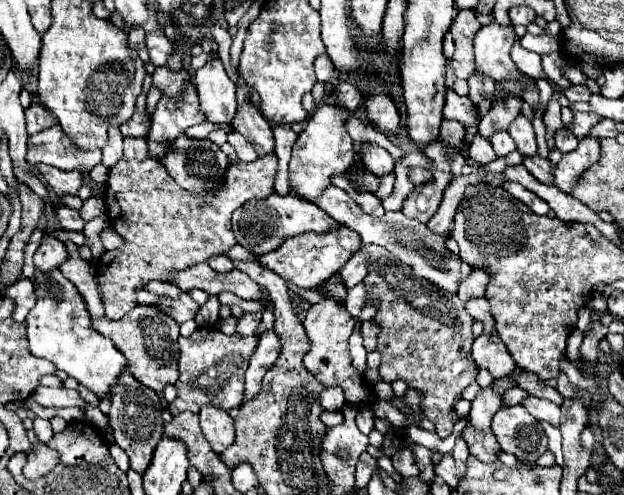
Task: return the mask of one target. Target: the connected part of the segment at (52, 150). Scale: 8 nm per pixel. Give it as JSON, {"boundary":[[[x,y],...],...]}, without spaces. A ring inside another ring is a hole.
{"boundary":[[[60,126],[46,128],[34,136],[28,136],[28,164],[50,164],[62,170],[80,170],[90,172],[96,164],[102,162],[102,152],[82,152],[72,146],[70,138],[62,132]]]}

